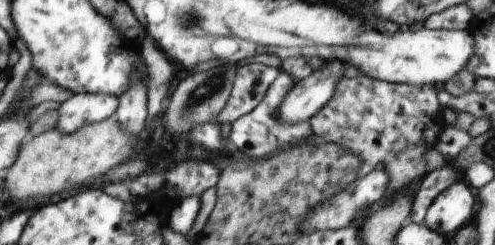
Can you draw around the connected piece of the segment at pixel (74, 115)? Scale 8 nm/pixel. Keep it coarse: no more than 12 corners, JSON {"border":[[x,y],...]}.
{"border":[[78,93],[57,110],[64,135],[115,115],[119,99]]}

